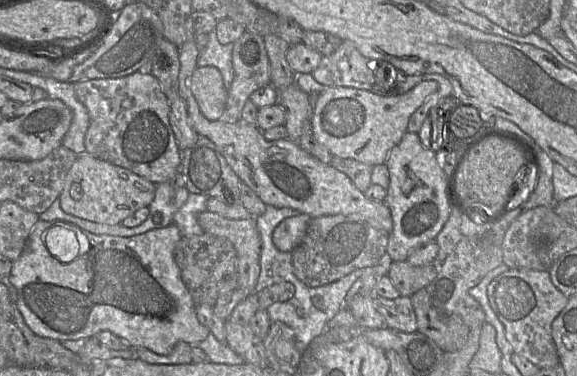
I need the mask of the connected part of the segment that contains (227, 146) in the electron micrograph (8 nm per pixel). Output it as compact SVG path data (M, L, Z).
M194 38L179 46L179 94L186 102L190 124L199 135L206 136L217 146L240 180L266 205L277 208L289 207L312 218L326 215L359 217L377 229L392 232L392 214L384 201L368 199L345 173L313 157L303 150L298 142L288 138L268 141L258 126L251 125L243 119L229 123L205 118L191 91L191 76L197 68L199 53Z

